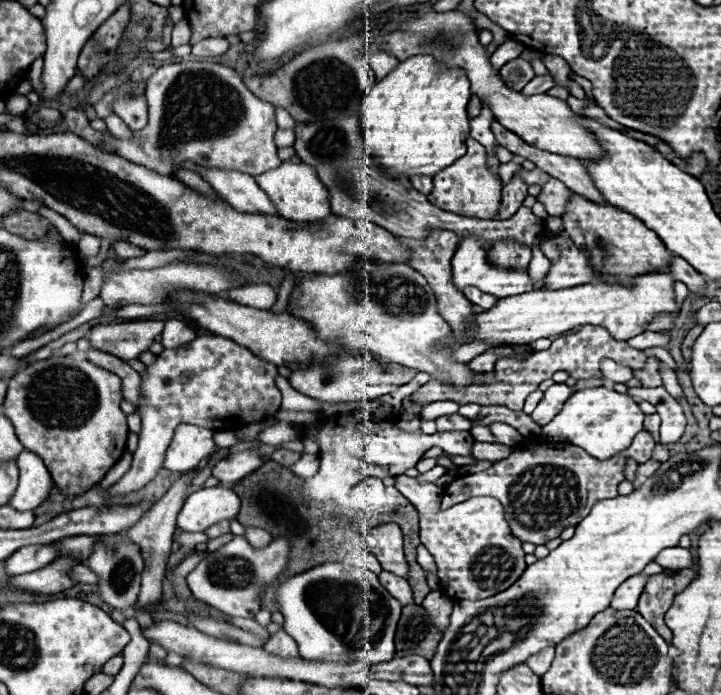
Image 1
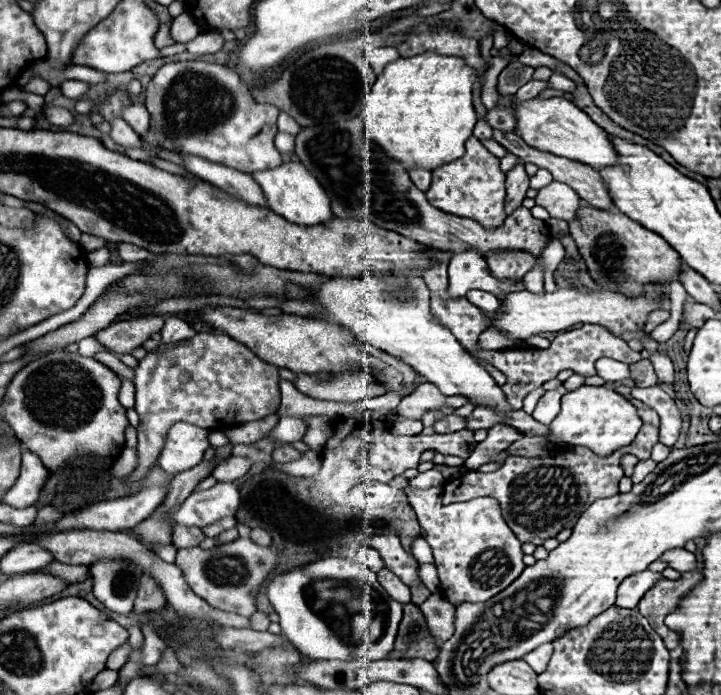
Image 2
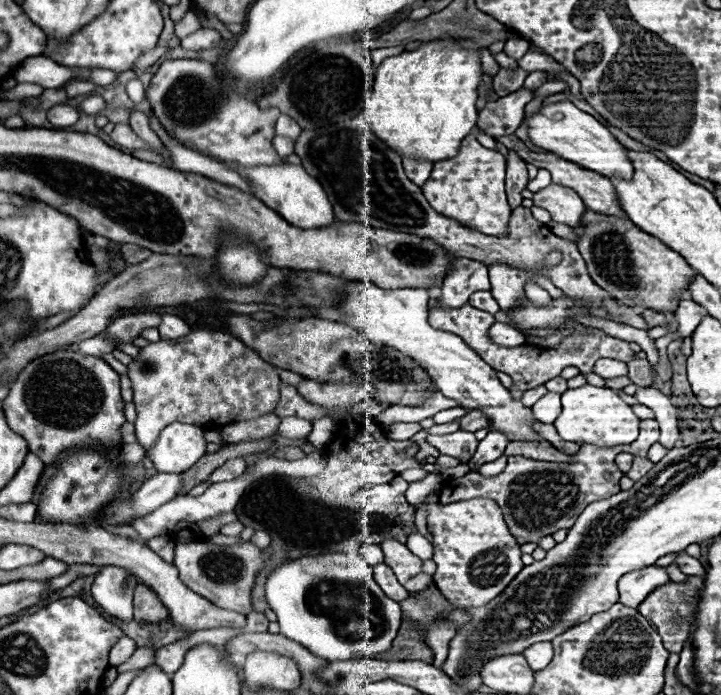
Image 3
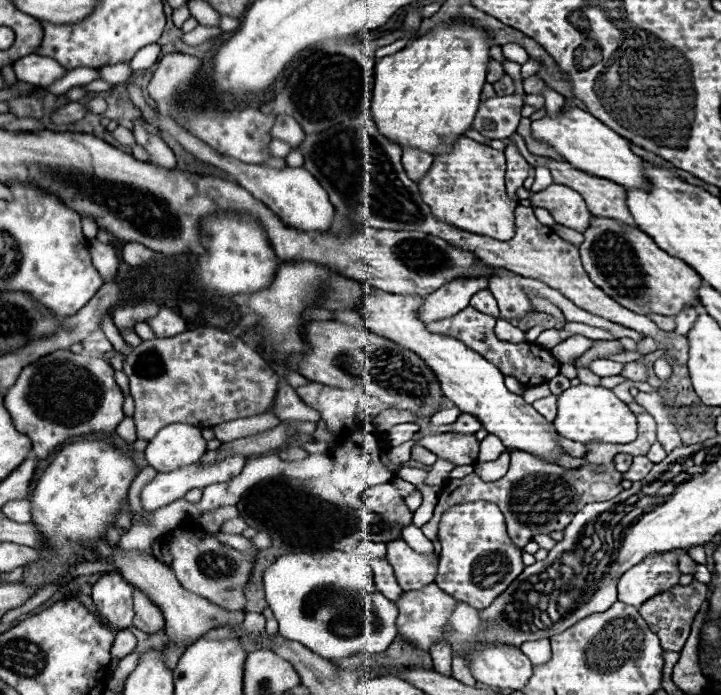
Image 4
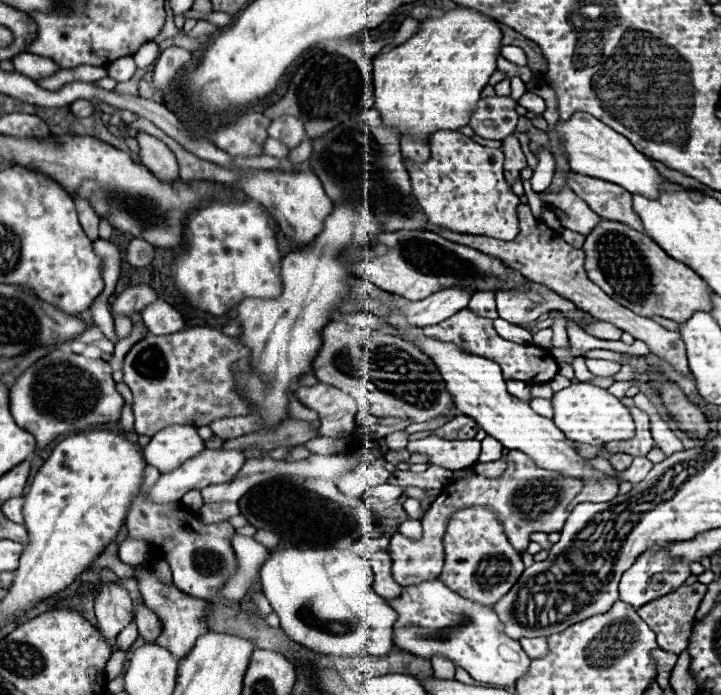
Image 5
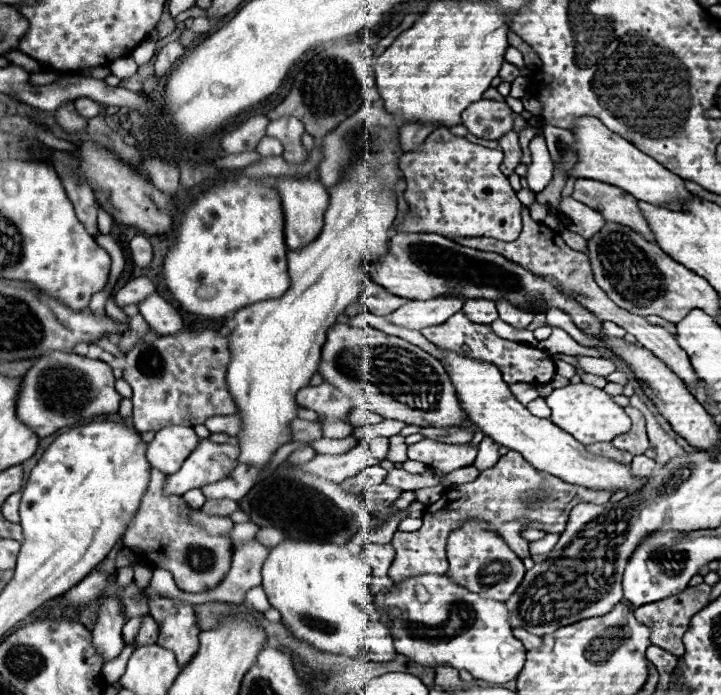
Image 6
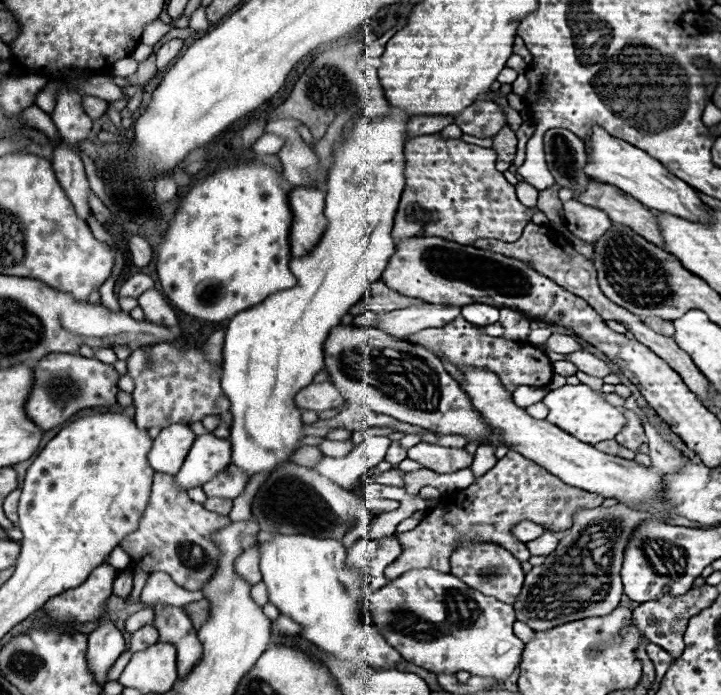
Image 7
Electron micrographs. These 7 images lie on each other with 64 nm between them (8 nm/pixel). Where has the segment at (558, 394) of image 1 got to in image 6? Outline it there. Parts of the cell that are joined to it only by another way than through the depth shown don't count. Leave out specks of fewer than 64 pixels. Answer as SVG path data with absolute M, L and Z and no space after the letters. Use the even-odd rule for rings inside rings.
M544 398L532 400L532 402L528 404L528 410L530 410L534 416L538 416L538 418L550 418L550 408L548 408L548 404L544 402Z

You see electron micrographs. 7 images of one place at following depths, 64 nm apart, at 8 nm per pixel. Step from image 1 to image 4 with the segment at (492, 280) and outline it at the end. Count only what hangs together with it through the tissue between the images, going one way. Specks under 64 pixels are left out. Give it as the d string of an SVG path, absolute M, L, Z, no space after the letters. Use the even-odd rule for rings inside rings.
M456 278L456 282L448 282L440 286L440 290L428 294L418 314L424 324L458 314L464 310L472 298L472 294L484 290L488 286L486 278Z

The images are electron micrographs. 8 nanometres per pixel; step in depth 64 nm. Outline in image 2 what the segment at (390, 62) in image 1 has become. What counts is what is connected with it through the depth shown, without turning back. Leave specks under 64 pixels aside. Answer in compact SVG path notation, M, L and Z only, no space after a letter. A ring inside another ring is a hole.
M374 48L374 50L370 52L368 60L370 60L374 72L376 72L376 74L382 74L382 70L384 70L386 64L398 60L398 52L396 52L394 48L390 48L390 50L388 50L388 48Z

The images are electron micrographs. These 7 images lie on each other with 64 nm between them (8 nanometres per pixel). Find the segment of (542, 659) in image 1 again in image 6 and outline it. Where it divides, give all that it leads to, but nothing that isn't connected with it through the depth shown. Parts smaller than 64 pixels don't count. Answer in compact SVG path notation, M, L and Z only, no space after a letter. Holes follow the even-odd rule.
M514 630L514 636L516 636L516 638L520 638L520 640L524 642L524 646L526 646L528 650L534 650L534 648L540 648L540 642L542 642L542 638L540 638L540 636L534 636L534 634L528 634L526 630Z

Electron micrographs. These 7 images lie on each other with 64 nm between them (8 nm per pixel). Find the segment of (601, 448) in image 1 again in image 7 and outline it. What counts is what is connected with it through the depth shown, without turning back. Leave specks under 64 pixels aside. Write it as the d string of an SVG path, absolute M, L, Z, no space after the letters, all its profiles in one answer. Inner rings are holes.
M566 384L562 388L556 388L548 392L542 402L550 408L550 414L546 418L548 422L556 424L564 432L572 434L574 438L586 444L598 444L604 440L612 440L626 426L626 418L622 416L622 410L608 404L600 392L592 390L586 384L576 384L576 386Z

